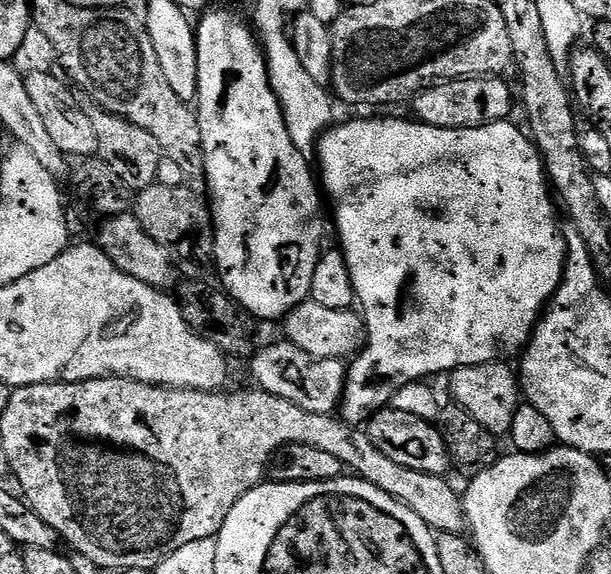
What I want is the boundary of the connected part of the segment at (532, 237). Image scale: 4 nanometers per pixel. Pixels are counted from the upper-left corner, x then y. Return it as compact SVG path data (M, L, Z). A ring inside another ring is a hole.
M372 116L369 120L348 120L345 124L338 124L329 127L320 137L318 172L322 177L323 191L327 195L329 192L336 203L336 228L340 231L338 248L348 263L358 308L364 318L364 327L370 333L370 346L365 347L354 360L360 372L356 372L356 368L349 371L338 412L346 423L364 426L375 412L389 407L394 394L408 384L427 381L427 376L436 376L439 372L451 374L457 368L495 364L508 358L504 356L515 357L523 353L536 323L548 307L548 301L564 278L566 245L548 173L544 171L540 153L536 151L535 144L523 127L515 128L508 120L498 120L495 124L483 124L477 128L439 128L419 123L412 118L395 120L392 116Z

